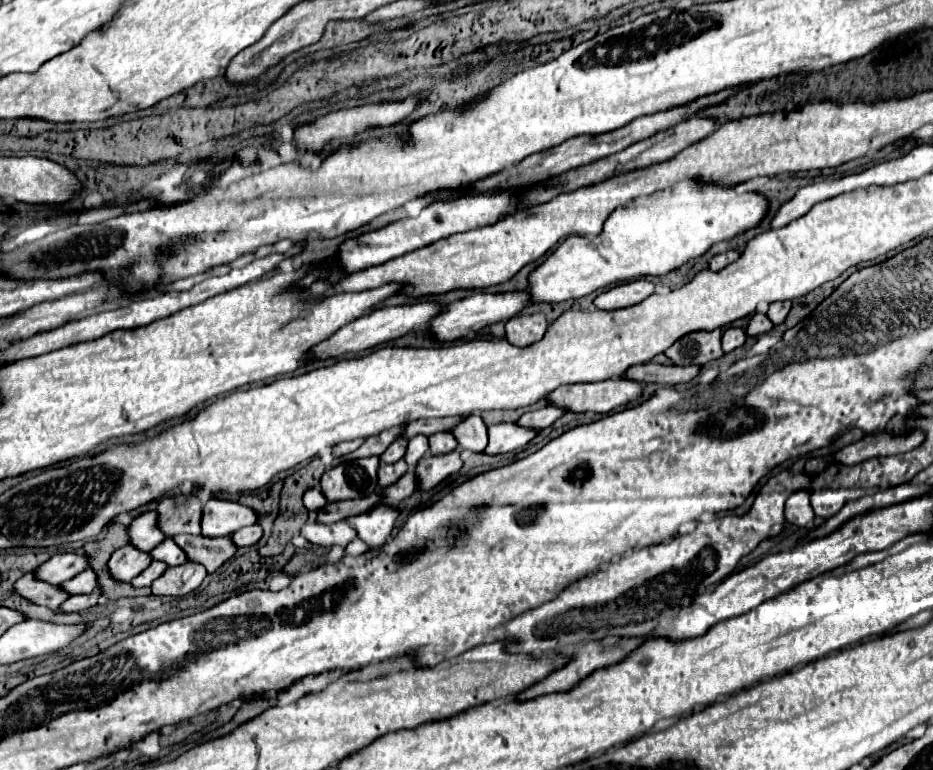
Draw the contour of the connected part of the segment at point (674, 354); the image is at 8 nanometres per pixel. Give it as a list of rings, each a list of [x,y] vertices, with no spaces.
[[[714,329],[710,333],[696,331],[688,333],[682,339],[678,339],[672,347],[664,351],[668,359],[672,359],[674,365],[706,365],[708,361],[714,361],[724,355],[720,347],[722,329]]]

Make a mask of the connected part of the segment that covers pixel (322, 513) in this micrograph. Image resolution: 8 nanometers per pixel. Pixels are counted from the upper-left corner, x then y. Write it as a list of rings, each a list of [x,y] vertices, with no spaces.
[[[372,495],[372,497],[364,497],[364,499],[352,499],[352,501],[334,501],[334,503],[326,503],[322,509],[318,509],[318,523],[336,523],[340,519],[348,519],[352,515],[360,515],[364,511],[368,511],[370,507],[374,507],[376,503],[380,503],[380,495]]]

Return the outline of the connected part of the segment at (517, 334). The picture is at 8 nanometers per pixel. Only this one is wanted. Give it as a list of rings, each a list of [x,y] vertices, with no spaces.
[[[542,313],[512,317],[506,323],[506,339],[516,347],[528,347],[544,337],[548,329],[548,321]]]

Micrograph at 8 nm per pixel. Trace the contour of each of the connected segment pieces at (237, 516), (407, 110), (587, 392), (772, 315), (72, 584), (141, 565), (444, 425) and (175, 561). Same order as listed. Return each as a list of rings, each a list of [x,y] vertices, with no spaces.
[[[210,499],[202,507],[202,535],[204,537],[228,537],[234,531],[254,525],[256,513],[250,507],[234,501]]]
[[[410,97],[406,101],[400,101],[400,103],[384,103],[384,105],[364,105],[364,107],[356,107],[356,109],[348,109],[348,111],[338,111],[338,113],[330,113],[322,119],[318,119],[316,123],[312,125],[304,125],[304,127],[298,127],[294,131],[294,143],[298,147],[302,147],[304,151],[318,151],[326,141],[330,139],[352,139],[356,133],[362,133],[366,129],[372,129],[372,127],[386,127],[386,125],[392,125],[404,117],[408,117],[412,113],[412,109],[416,107],[416,97]]]
[[[606,379],[598,383],[562,385],[552,391],[552,395],[546,395],[546,401],[554,407],[564,407],[570,413],[610,413],[616,407],[638,399],[640,393],[642,387],[636,381]]]
[[[776,301],[776,303],[772,303],[770,305],[770,309],[768,309],[768,319],[774,323],[774,325],[778,325],[778,323],[782,323],[784,319],[786,319],[786,315],[788,315],[788,311],[790,311],[790,301]]]
[[[92,569],[82,571],[80,575],[76,575],[74,579],[70,579],[68,583],[60,585],[64,587],[64,591],[68,591],[68,595],[82,595],[82,593],[90,593],[96,589],[96,573]]]
[[[126,545],[112,553],[112,557],[108,559],[108,571],[110,571],[112,579],[130,583],[136,575],[140,575],[150,565],[150,561],[152,559],[148,553],[138,551],[132,545]]]
[[[460,417],[456,419],[418,419],[418,421],[412,421],[404,427],[402,431],[402,437],[404,439],[412,439],[416,435],[434,435],[434,433],[440,433],[440,431],[448,431],[450,427],[454,427],[456,423],[460,421]]]
[[[170,537],[164,539],[164,543],[160,543],[158,547],[154,547],[150,551],[150,555],[152,555],[154,561],[164,561],[166,565],[180,565],[180,563],[188,561],[184,551]]]

